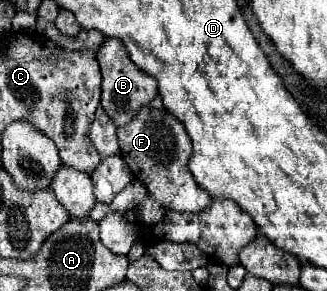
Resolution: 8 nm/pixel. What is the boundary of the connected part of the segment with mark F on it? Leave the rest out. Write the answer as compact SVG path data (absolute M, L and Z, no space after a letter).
M141 108L129 124L117 130L117 136L121 154L129 164L129 170L147 186L159 206L179 212L201 212L211 204L211 196L195 182L189 170L189 158L193 154L191 140L183 124L173 118L173 114L169 114L167 110Z

